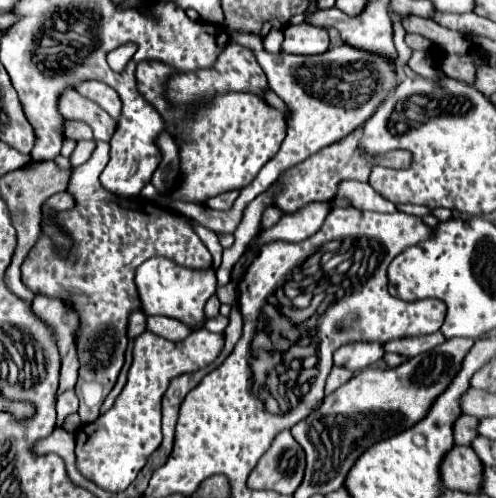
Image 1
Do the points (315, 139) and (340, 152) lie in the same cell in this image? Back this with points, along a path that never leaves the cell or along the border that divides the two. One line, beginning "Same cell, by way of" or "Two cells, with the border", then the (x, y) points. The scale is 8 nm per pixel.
Two cells, with the border (301, 163), (306, 161), (308, 157), (318, 153), (318, 151), (340, 142), (340, 139), (344, 139), (344, 137), (353, 134), (357, 130)

